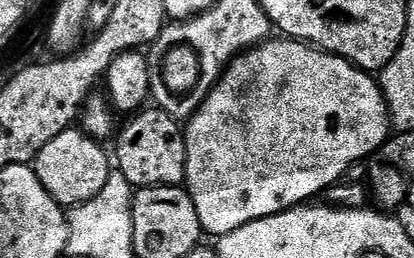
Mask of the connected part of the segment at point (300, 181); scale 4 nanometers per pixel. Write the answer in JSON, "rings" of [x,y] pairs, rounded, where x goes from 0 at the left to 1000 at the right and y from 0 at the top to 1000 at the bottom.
{"rings":[[[667,140],[655,155],[640,155],[623,178],[606,182],[587,209],[560,229],[546,267],[524,302],[519,333],[505,349],[461,457],[452,461],[444,531],[444,698],[454,771],[464,783],[466,814],[483,857],[483,888],[495,911],[529,915],[565,899],[565,884],[585,884],[585,868],[604,868],[626,845],[679,829],[684,814],[703,814],[742,787],[795,721],[819,709],[826,678],[843,643],[860,628],[879,628],[889,609],[906,601],[932,539],[928,484],[942,473],[937,399],[928,391],[928,357],[918,341],[915,314],[896,283],[882,279],[865,256],[838,240],[812,209],[795,209],[739,163],[698,155],[686,140]]]}

